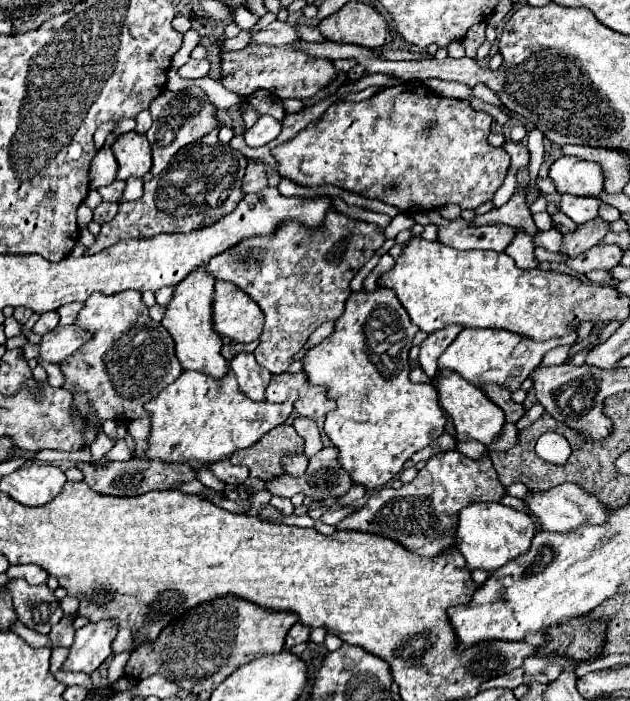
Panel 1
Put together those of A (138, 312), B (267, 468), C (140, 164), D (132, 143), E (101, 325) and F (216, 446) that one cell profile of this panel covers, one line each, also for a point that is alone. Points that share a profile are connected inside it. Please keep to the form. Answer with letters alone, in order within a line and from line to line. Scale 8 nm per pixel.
A E
B
C D
F

